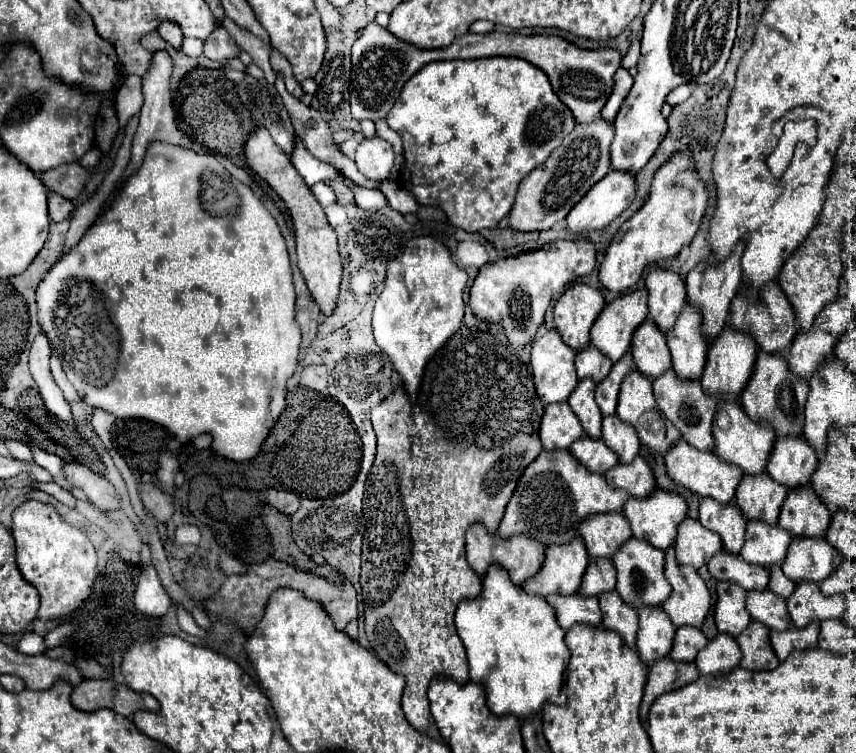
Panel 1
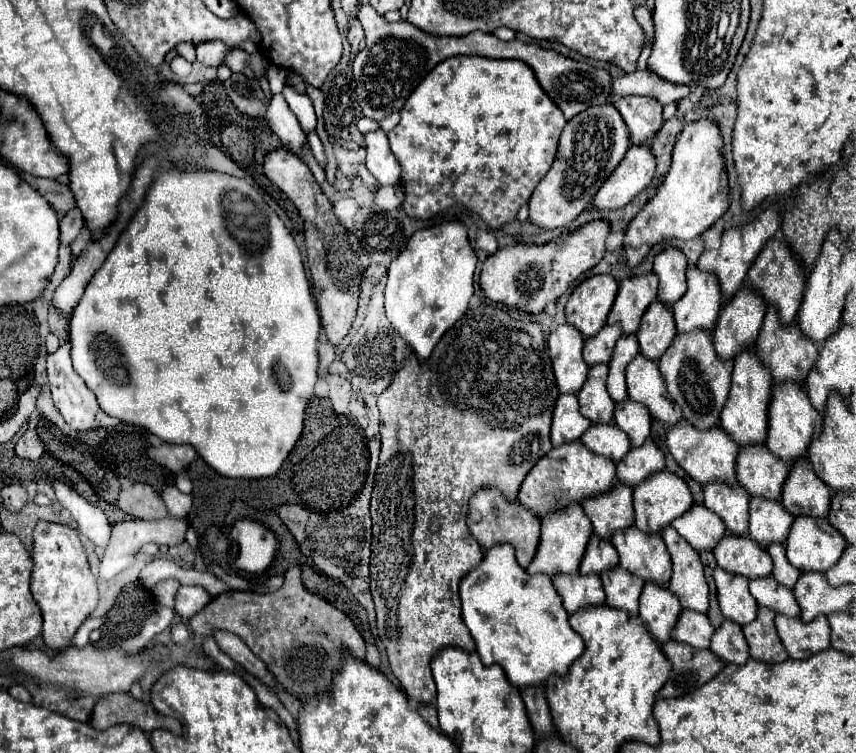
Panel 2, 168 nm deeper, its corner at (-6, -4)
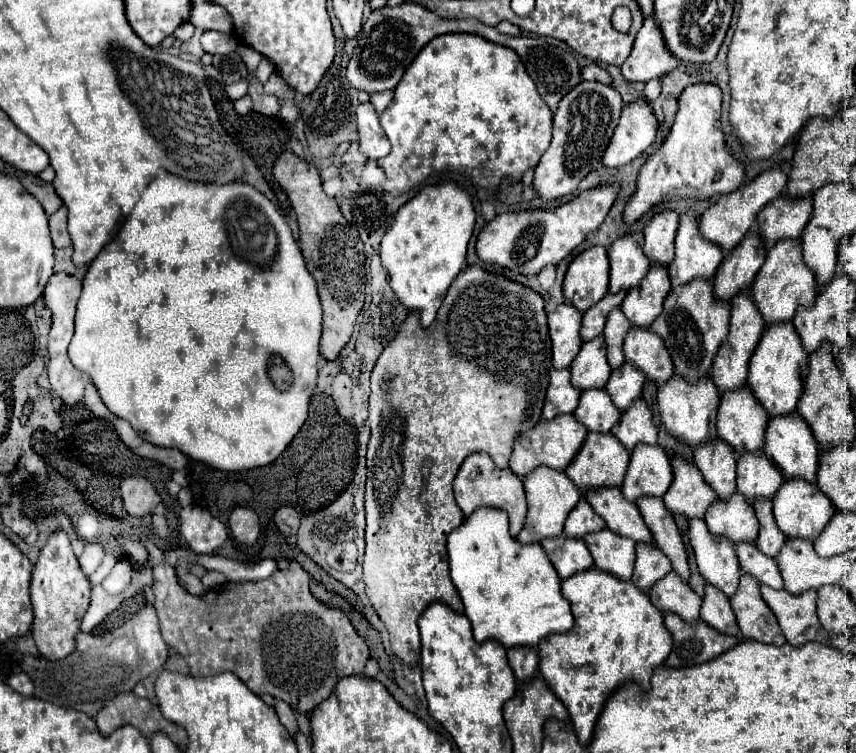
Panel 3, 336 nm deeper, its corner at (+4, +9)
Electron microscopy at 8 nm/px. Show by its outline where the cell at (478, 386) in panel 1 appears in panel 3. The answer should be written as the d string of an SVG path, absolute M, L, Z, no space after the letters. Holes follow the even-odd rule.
M467 266L459 278L451 284L443 306L437 312L437 318L429 328L421 328L417 314L409 314L407 320L401 324L399 334L395 340L381 352L373 372L371 372L371 396L369 396L369 426L371 426L371 440L367 448L367 486L365 486L365 510L367 510L367 530L365 530L365 558L363 558L363 580L365 580L365 592L367 598L385 624L391 640L391 650L397 660L403 664L415 666L419 662L419 628L417 620L421 614L431 606L433 602L441 602L449 606L453 612L463 614L461 598L457 596L457 590L453 588L453 582L449 580L449 562L447 562L447 536L457 530L463 524L463 512L457 508L457 502L453 498L453 478L463 464L463 460L469 454L485 452L491 456L491 460L497 464L497 468L507 468L509 458L513 452L515 438L523 436L531 428L537 426L541 420L545 390L549 384L549 368L551 368L551 340L547 332L547 316L543 310L543 298L533 292L531 288L525 288L517 282L511 282L503 278L501 274L491 274L481 270L479 266ZM423 500L429 504L425 510Z

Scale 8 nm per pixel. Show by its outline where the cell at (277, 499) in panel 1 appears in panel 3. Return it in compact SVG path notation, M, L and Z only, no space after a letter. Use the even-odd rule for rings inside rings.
M293 506L277 508L275 514L273 514L273 520L275 520L279 532L285 534L285 536L295 534L297 528L299 528L299 514L297 514L297 510Z

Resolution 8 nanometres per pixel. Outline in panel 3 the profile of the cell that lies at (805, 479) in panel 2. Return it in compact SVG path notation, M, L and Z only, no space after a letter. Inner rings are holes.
M793 414L787 416L785 420L771 420L769 422L769 432L765 436L765 456L779 468L785 480L791 478L801 478L805 482L815 482L817 478L817 464L819 464L819 448L809 436L809 428L805 428L805 422Z

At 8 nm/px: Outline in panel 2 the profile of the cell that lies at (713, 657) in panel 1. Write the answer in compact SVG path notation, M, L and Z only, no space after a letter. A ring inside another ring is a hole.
M723 621L711 637L711 651L725 663L743 665L749 659L749 647L743 637L741 625L735 625L733 621Z

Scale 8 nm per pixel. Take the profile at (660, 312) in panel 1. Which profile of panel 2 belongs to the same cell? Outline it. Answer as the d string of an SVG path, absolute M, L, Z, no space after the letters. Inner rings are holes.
M667 247L655 257L653 271L659 277L659 301L673 305L679 301L679 297L683 297L683 293L687 291L685 267L687 259L677 247Z

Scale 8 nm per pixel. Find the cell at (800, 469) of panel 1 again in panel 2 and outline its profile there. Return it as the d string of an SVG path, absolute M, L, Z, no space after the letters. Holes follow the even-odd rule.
M773 385L771 391L771 425L767 425L767 447L783 459L787 465L807 455L809 443L821 433L823 415L811 405L805 389L795 389L795 385Z

